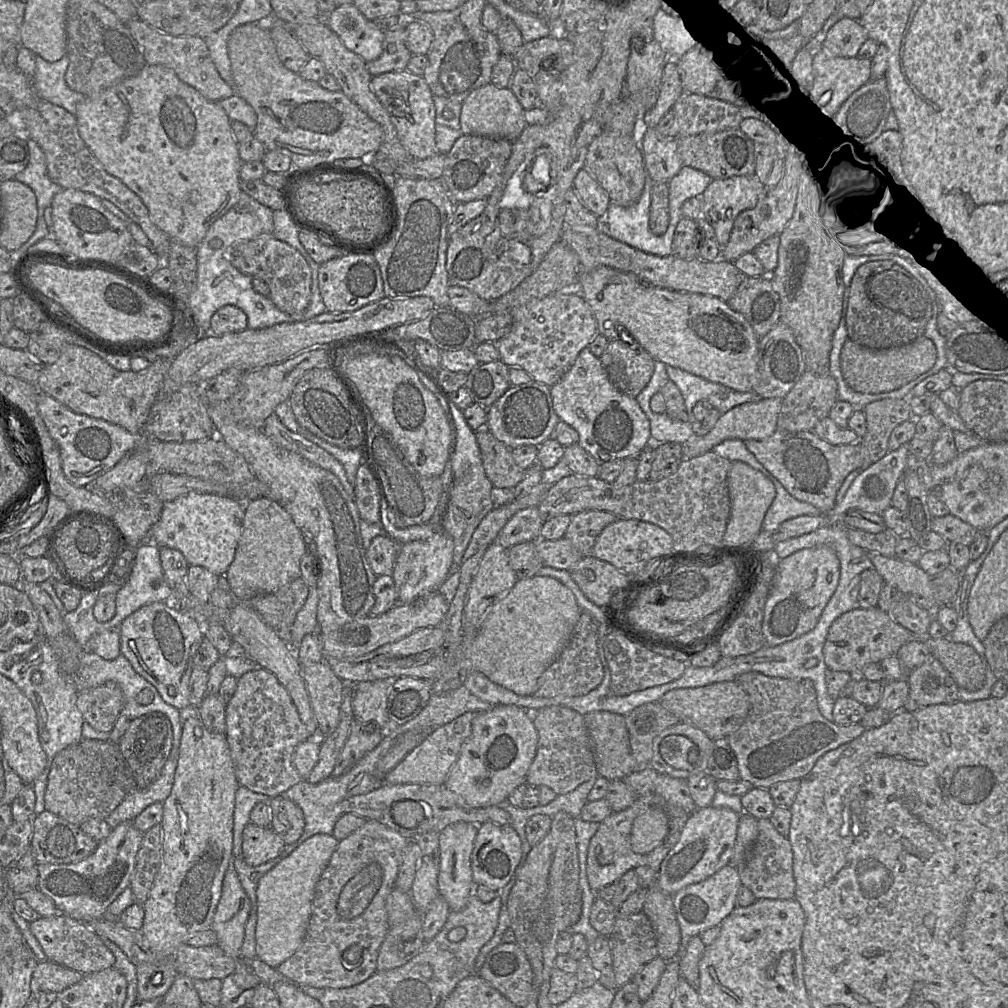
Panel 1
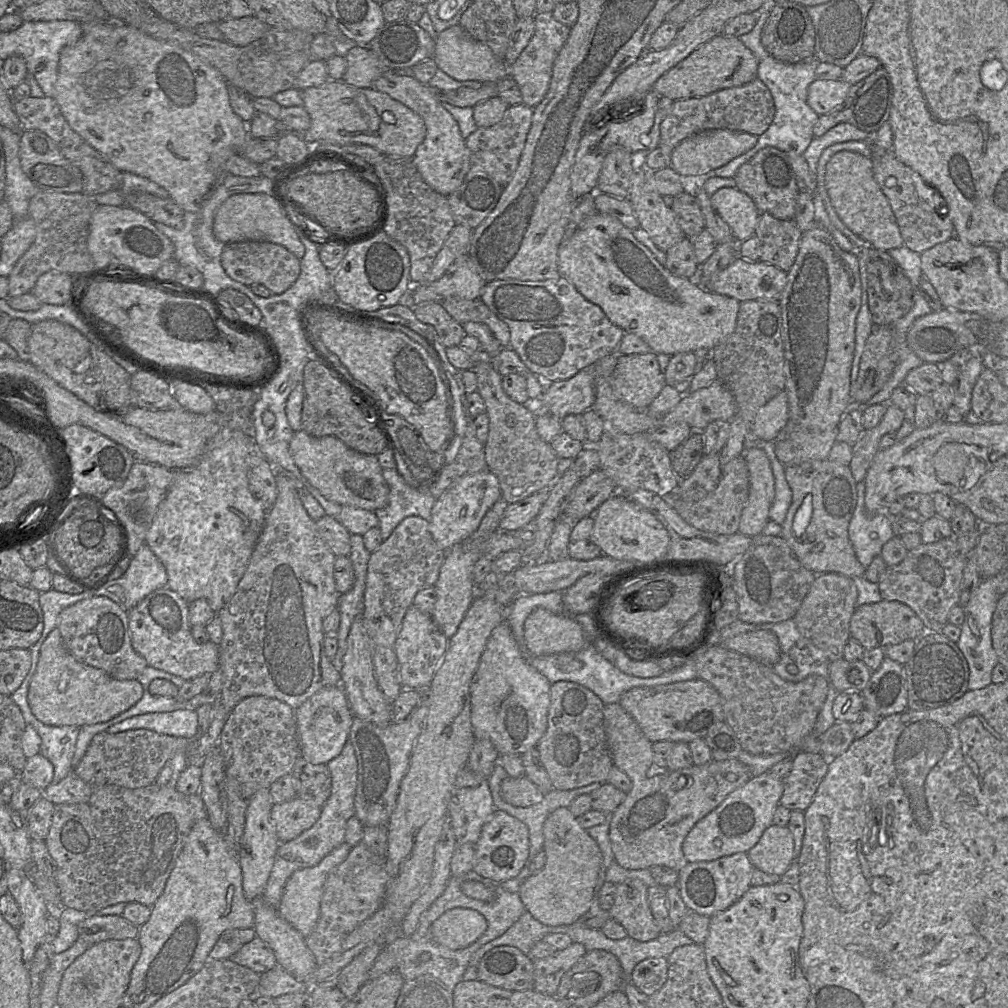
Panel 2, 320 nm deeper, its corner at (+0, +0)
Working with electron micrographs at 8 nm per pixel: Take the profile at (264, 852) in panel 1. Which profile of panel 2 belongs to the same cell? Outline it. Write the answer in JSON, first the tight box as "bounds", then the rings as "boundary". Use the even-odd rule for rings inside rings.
{"bounds":[270,796,321,842],"boundary":[[[296,796],[287,802],[274,804],[270,815],[280,842],[286,842],[296,838],[302,832],[311,828],[321,815],[321,807],[310,805]]]}

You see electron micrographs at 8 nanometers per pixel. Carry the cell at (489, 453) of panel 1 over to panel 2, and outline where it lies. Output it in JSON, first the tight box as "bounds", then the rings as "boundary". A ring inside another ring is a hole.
{"bounds":[472,361,560,504],"boundary":[[[489,361],[478,363],[472,370],[477,376],[477,392],[485,402],[489,417],[488,438],[484,444],[487,469],[499,480],[501,498],[512,504],[538,491],[546,491],[560,477],[557,473],[559,457],[536,430],[535,407],[531,403],[513,401],[502,387],[502,376]]]}

